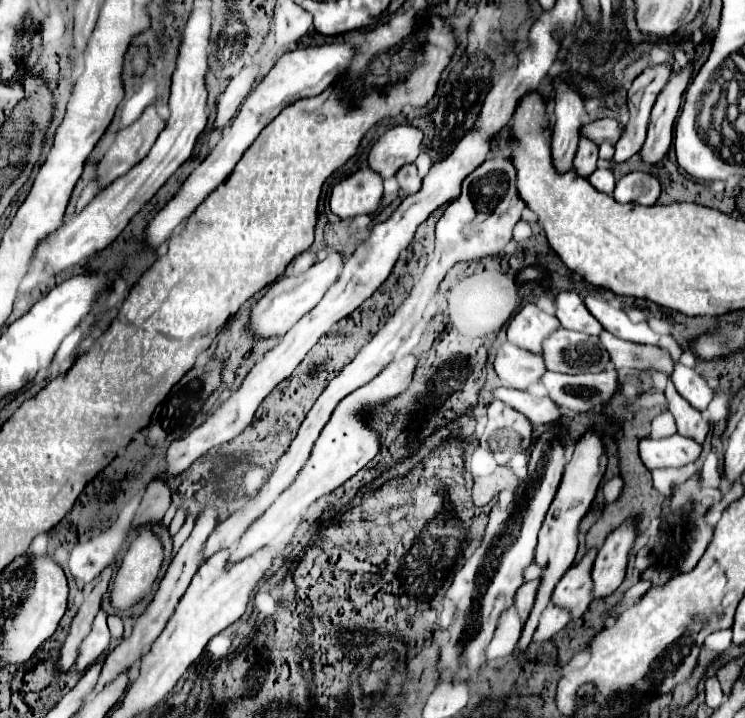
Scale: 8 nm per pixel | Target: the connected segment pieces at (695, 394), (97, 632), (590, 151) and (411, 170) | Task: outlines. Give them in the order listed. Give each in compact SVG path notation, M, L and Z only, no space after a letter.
M678 363L672 373L672 383L676 391L698 411L704 411L714 397L714 391L706 385L706 381L694 369Z
M100 611L92 623L92 631L78 647L78 657L72 669L76 673L84 673L90 665L94 665L106 653L108 645L110 645L110 633L106 627L106 613Z
M582 137L580 143L578 143L576 157L574 157L574 169L576 169L582 177L588 177L590 173L594 173L596 161L598 161L598 145L596 145L592 139Z
M404 165L396 173L396 179L398 179L398 183L400 183L402 189L412 191L412 193L416 193L422 187L422 177L418 175L418 169L414 165Z

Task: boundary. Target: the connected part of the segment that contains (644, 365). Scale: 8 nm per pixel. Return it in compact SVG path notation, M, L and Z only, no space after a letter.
M608 331L600 333L600 341L604 349L610 353L610 359L618 371L620 369L636 369L636 371L658 369L666 375L672 373L672 357L668 351L660 347L622 341Z

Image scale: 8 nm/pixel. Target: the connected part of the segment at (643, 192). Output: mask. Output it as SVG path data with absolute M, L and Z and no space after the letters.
M628 173L620 181L616 181L616 189L612 197L620 203L640 203L654 205L660 195L660 183L654 175L648 173Z

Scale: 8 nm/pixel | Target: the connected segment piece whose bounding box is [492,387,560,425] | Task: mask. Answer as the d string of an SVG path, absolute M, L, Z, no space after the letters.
M496 387L492 389L492 397L506 403L508 407L520 411L532 425L548 425L560 419L560 409L548 397L534 397L526 391Z

